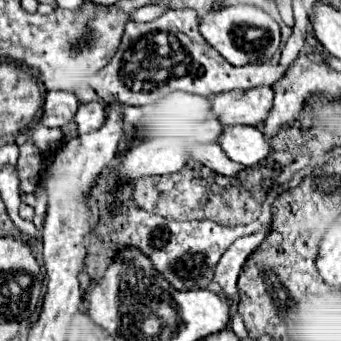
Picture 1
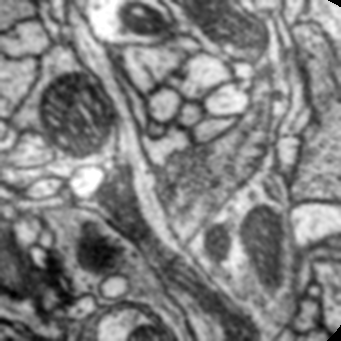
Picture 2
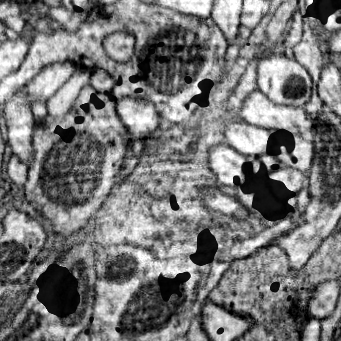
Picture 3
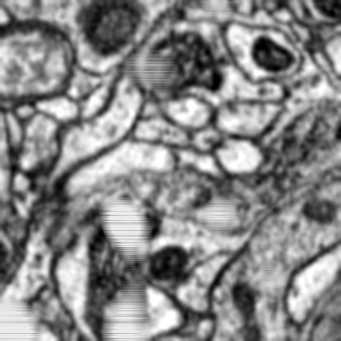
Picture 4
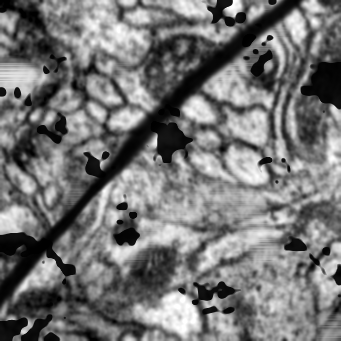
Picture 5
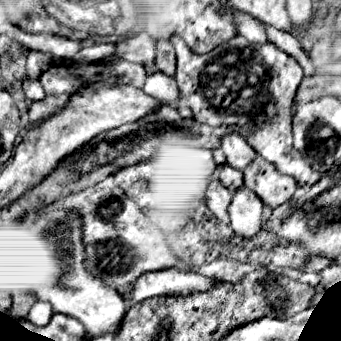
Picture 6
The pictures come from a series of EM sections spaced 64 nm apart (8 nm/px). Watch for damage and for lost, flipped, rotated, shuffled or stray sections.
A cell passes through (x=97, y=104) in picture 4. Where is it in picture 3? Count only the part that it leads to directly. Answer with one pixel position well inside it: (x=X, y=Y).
(x=140, y=116)

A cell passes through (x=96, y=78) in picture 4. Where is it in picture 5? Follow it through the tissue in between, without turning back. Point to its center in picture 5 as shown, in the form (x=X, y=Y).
(x=65, y=97)

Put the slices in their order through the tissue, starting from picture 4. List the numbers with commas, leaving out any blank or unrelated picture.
4, 1, 6, 5, 2, 3

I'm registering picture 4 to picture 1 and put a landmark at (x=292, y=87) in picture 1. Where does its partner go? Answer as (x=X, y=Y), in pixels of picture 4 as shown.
(x=305, y=108)

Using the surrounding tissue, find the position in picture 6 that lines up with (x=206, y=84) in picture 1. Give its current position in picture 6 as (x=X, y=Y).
(x=260, y=139)

